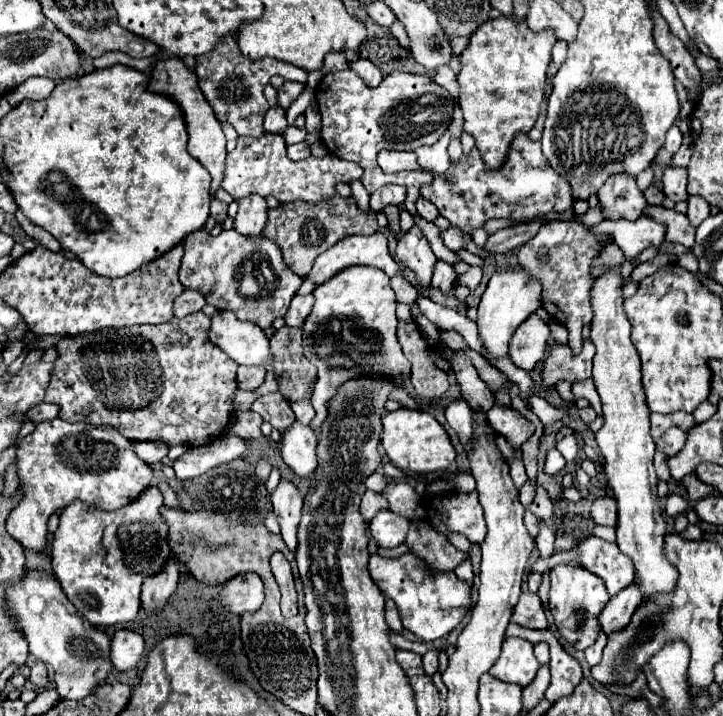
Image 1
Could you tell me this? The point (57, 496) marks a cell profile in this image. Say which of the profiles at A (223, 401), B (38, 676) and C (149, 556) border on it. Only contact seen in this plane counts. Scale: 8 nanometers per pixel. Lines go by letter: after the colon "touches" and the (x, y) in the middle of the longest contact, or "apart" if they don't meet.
A: touches (99, 425)
B: apart
C: touches (104, 509)

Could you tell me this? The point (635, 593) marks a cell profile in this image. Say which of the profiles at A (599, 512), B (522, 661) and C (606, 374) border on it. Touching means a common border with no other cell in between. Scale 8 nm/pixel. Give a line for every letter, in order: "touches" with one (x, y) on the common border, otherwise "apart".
A: apart
B: apart
C: touches (639, 588)

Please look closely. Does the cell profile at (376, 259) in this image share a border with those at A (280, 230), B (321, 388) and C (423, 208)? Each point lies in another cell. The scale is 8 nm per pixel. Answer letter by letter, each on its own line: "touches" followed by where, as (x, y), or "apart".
A: touches (336, 243)
B: touches (355, 265)
C: apart

